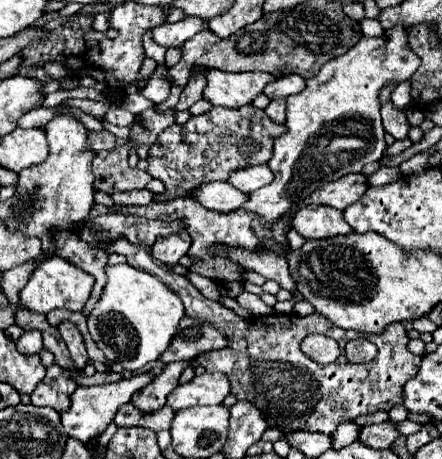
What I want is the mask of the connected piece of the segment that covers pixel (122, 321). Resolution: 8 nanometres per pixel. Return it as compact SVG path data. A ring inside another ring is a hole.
M130 264L108 266L106 274L108 282L104 296L88 318L88 330L108 360L134 372L148 362L158 360L170 346L178 332L178 324L184 318L184 304L156 276L136 270Z

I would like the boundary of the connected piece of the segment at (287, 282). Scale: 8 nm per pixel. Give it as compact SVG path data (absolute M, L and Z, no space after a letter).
M236 250L230 252L230 260L236 260L240 264L244 264L246 270L258 272L262 274L266 280L274 280L280 284L280 288L296 292L296 282L292 280L290 272L288 272L288 260L286 256L278 256L272 252L244 252L244 250Z

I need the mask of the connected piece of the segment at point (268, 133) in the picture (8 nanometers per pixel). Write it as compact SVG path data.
M252 104L238 110L212 106L206 114L192 116L182 126L166 128L148 152L148 174L166 186L162 194L154 194L154 200L166 202L178 196L190 196L194 188L206 182L228 180L236 170L268 162L272 158L274 140L286 130L284 124L268 120L266 112Z

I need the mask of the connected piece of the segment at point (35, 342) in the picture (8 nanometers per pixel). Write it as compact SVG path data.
M28 330L16 340L16 348L20 354L38 354L42 346L42 336L40 330Z

